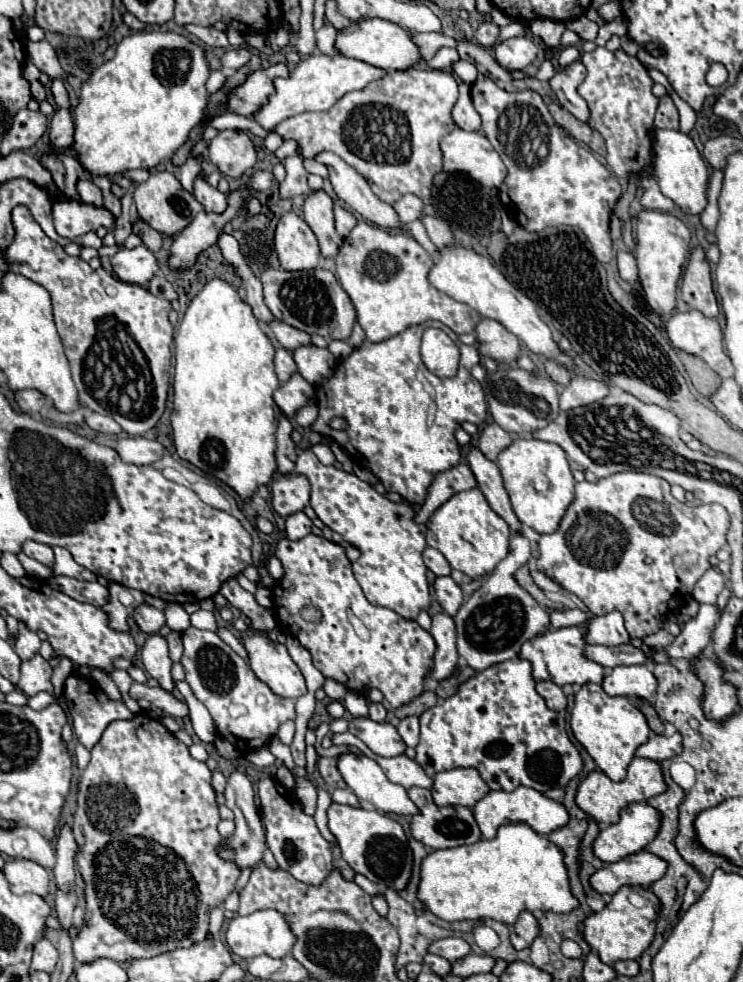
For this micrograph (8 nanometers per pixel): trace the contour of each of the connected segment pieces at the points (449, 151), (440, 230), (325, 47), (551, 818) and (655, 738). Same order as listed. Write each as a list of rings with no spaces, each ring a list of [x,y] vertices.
[[[454,128],[442,138],[440,150],[444,156],[444,172],[464,172],[482,186],[498,188],[508,174],[498,152],[480,132]]]
[[[422,216],[420,222],[424,224],[430,240],[432,240],[438,248],[440,248],[440,246],[448,246],[448,244],[454,242],[448,226],[446,226],[440,218],[436,218],[436,216]]]
[[[324,24],[318,32],[316,32],[316,38],[318,38],[318,50],[324,52],[324,54],[336,54],[334,50],[334,38],[336,38],[336,28],[332,24]]]
[[[518,786],[512,792],[488,792],[482,800],[476,802],[476,806],[472,808],[474,818],[478,822],[478,828],[482,832],[482,838],[494,838],[496,836],[496,828],[500,824],[508,824],[508,822],[522,822],[528,824],[534,832],[546,836],[550,832],[554,832],[556,828],[562,828],[568,822],[568,812],[562,804],[542,796],[540,792],[526,788],[526,786]]]
[[[678,732],[670,738],[662,736],[662,734],[650,734],[650,740],[636,750],[636,756],[660,762],[666,758],[674,758],[680,752],[682,752],[682,738]]]

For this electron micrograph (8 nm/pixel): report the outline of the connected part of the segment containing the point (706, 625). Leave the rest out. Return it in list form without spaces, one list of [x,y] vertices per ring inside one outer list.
[[[700,604],[698,616],[688,620],[688,624],[682,628],[680,636],[666,648],[670,658],[696,658],[710,646],[712,630],[720,618],[722,610],[718,610],[716,604]]]

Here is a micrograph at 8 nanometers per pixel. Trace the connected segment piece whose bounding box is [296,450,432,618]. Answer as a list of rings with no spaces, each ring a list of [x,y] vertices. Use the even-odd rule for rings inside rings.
[[[304,450],[296,460],[296,472],[310,480],[310,506],[316,516],[362,554],[352,564],[354,576],[366,598],[376,606],[386,606],[404,618],[416,618],[420,610],[430,608],[430,586],[422,552],[426,548],[426,526],[414,524],[414,506],[408,502],[390,502],[370,484],[350,472],[318,462],[312,450]]]

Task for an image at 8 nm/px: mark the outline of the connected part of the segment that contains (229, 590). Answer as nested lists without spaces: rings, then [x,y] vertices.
[[[236,578],[226,580],[226,582],[222,584],[222,588],[220,588],[220,594],[222,594],[232,606],[240,608],[240,610],[252,620],[252,624],[254,624],[258,630],[268,630],[270,626],[276,628],[276,622],[262,622],[266,610],[254,600],[254,596],[252,596],[250,592],[246,592],[246,590],[238,584]]]

